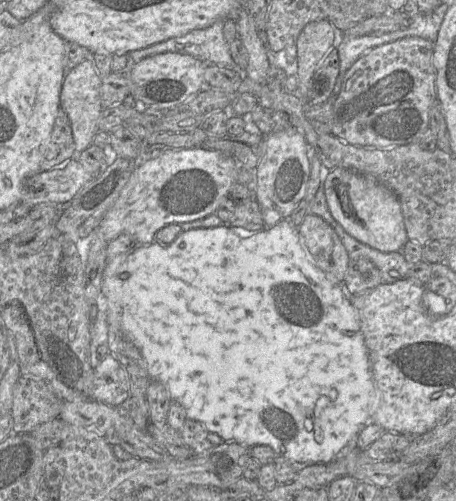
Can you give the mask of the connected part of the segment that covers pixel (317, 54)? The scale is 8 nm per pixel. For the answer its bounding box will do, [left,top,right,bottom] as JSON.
[294,19,335,101]

